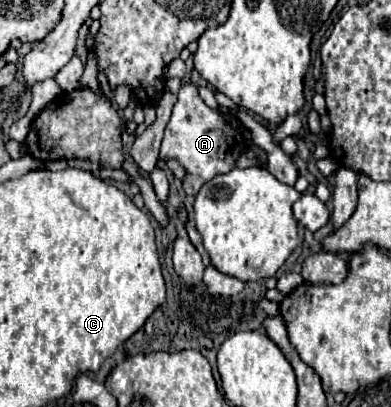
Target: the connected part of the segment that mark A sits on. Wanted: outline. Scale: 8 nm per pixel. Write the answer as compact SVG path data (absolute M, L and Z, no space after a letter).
M182 85L180 93L178 93L178 99L174 103L174 109L172 109L172 117L166 125L166 131L164 131L164 141L162 141L162 149L160 149L160 159L178 159L186 171L188 171L188 177L184 179L184 191L188 195L196 195L200 191L200 187L210 181L212 177L220 175L220 173L228 173L230 169L236 167L236 159L240 157L240 153L246 149L246 143L242 139L242 135L238 131L234 131L222 117L218 111L210 109L202 97L198 95L198 87L196 85Z

